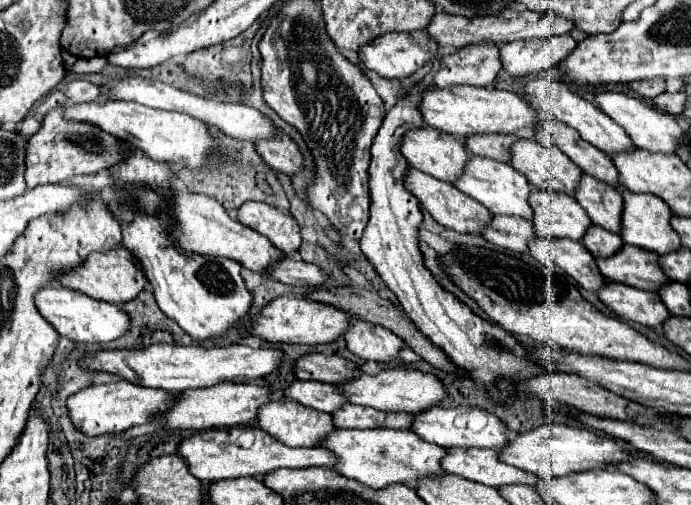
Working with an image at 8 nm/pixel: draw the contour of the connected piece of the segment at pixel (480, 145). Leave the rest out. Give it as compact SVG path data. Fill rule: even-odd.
M472 135L466 139L466 147L480 157L488 157L494 161L510 163L510 149L516 143L516 135Z

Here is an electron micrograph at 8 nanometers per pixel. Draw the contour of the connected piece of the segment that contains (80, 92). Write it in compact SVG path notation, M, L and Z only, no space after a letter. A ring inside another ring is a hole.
M72 81L68 83L64 93L72 103L86 103L86 101L94 101L100 95L100 85L90 81Z

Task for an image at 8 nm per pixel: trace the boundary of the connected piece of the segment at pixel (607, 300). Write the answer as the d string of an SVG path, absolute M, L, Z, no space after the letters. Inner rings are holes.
M608 283L598 297L606 307L626 321L634 321L646 327L662 327L670 319L668 309L660 303L660 295L640 291L636 287L624 287L622 283Z

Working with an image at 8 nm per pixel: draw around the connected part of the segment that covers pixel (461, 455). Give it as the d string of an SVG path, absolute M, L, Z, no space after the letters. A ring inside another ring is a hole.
M450 449L442 461L448 473L460 475L470 481L478 481L490 487L506 487L512 483L532 485L540 481L536 475L528 475L518 467L500 463L500 455L494 449Z

